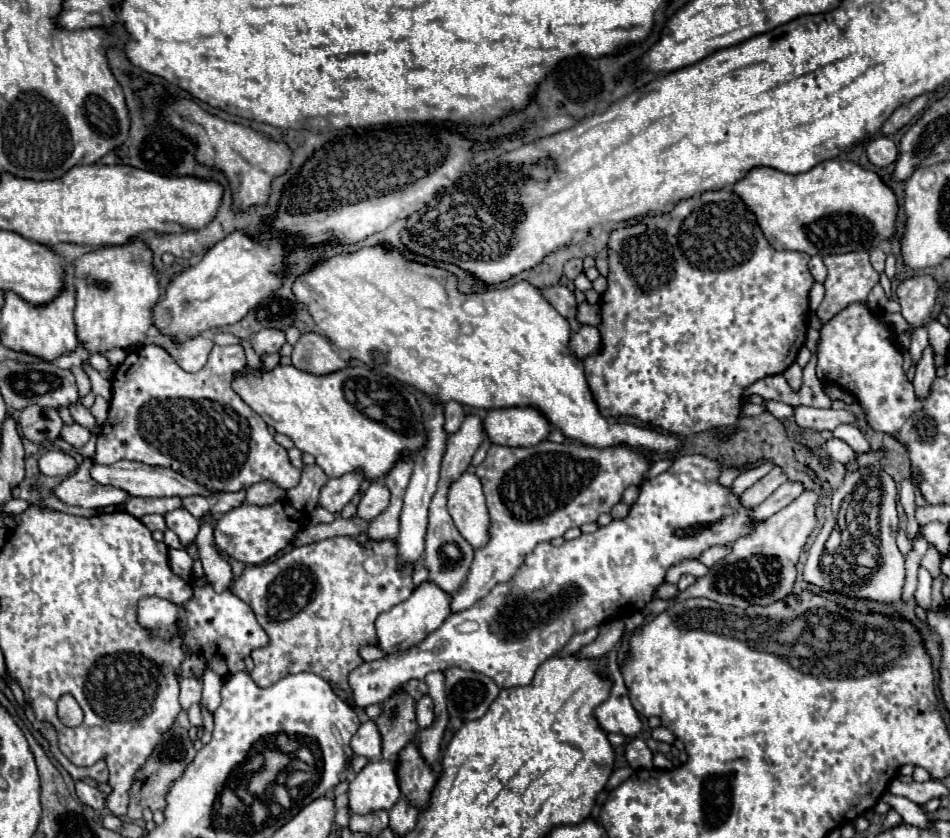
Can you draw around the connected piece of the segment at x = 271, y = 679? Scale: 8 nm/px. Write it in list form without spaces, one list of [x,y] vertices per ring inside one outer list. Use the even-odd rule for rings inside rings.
[[[350,536],[328,538],[308,546],[292,548],[290,552],[268,564],[248,566],[232,582],[232,594],[236,594],[254,610],[258,624],[268,634],[268,644],[264,648],[252,650],[250,654],[254,660],[254,670],[250,672],[252,680],[260,688],[266,688],[288,674],[312,672],[330,682],[334,692],[342,700],[350,700],[352,692],[348,688],[348,672],[362,664],[362,658],[358,656],[360,646],[376,646],[374,620],[378,618],[378,614],[388,612],[392,606],[404,602],[412,594],[412,590],[412,572],[400,572],[400,568],[396,568],[394,540],[384,540],[384,544],[360,546]]]

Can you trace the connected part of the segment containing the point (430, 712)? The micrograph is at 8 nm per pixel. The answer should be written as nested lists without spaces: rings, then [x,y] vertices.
[[[426,694],[416,702],[416,718],[420,730],[428,728],[434,722],[434,708],[432,708],[432,698]]]

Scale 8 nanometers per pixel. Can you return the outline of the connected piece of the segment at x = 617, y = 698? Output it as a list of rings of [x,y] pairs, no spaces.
[[[610,652],[608,668],[612,672],[614,684],[612,684],[610,696],[594,710],[594,718],[604,732],[614,732],[614,734],[622,734],[626,738],[632,738],[640,732],[642,722],[640,722],[638,712],[634,710],[634,706],[628,698],[628,690],[624,686],[622,676],[620,676],[618,658],[614,652]]]

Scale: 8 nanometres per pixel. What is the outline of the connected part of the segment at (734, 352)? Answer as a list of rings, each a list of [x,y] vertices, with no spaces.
[[[710,190],[688,200],[682,200],[674,206],[672,212],[660,216],[646,216],[634,226],[618,228],[610,234],[608,240],[608,260],[610,260],[610,274],[608,274],[608,290],[602,294],[602,352],[588,356],[584,360],[586,376],[598,402],[600,412],[604,416],[634,416],[648,426],[656,426],[664,432],[688,436],[696,432],[704,432],[710,428],[732,426],[740,416],[740,396],[742,390],[762,380],[766,376],[782,374],[798,356],[800,348],[806,342],[808,332],[808,292],[814,286],[814,278],[808,270],[810,256],[804,252],[780,252],[774,250],[768,240],[764,238],[760,226],[756,224],[756,216],[744,206],[744,202],[732,194],[730,190]]]

